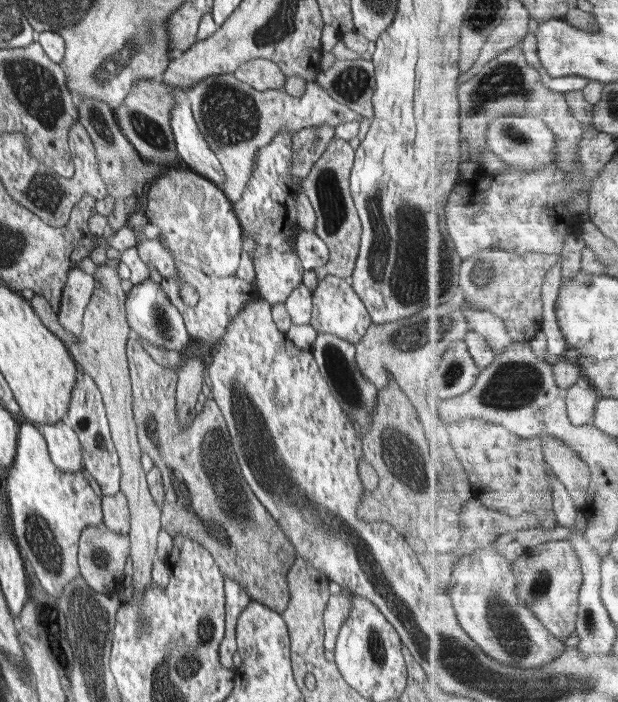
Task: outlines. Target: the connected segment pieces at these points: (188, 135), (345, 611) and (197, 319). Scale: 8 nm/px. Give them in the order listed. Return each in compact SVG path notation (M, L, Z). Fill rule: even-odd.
M166 86L166 87L168 87L168 89L172 89L171 94L173 94L173 98L175 98L175 105L171 108L171 111L170 111L170 116L171 116L170 117L170 126L171 126L173 135L175 136L174 140L175 140L175 145L176 145L176 148L177 148L178 155L182 158L182 160L184 162L186 162L186 164L188 165L188 167L191 170L194 170L196 173L200 174L202 177L205 177L206 179L216 183L217 185L222 184L225 181L224 171L222 170L220 161L217 159L217 156L214 154L214 152L212 152L210 150L210 147L208 146L208 143L206 142L206 139L203 137L203 134L199 131L198 125L196 124L196 121L195 121L195 117L193 116L193 112L191 111L190 104L188 103L188 99L186 98L185 91L183 91L182 89L170 88L170 86Z
M346 592L339 595L330 595L327 607L323 610L323 623L325 626L324 644L327 650L332 651L340 632L340 627L345 623L351 611L350 594Z
M180 262L175 263L179 272L175 276L163 277L160 285L166 296L171 300L171 303L183 316L185 328L191 338L200 338L207 344L210 342L215 345L218 344L221 338L228 332L228 326L230 326L230 322L232 322L231 320L236 316L236 313L246 303L261 297L252 279L242 279L237 275L228 277L206 276L200 269L190 268L189 265L182 265ZM182 283L188 283L197 288L200 295L198 304L188 306L182 302L178 294Z

